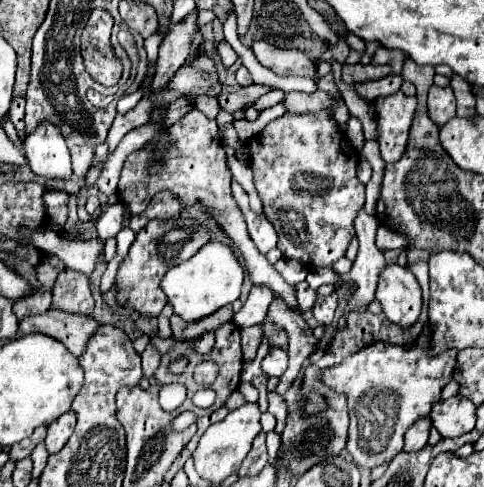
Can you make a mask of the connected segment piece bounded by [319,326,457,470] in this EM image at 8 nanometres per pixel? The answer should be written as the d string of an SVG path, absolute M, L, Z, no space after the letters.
M425 326L419 338L411 348L405 346L393 346L387 342L375 342L367 348L361 348L359 352L343 358L341 364L333 368L325 368L325 372L319 372L321 382L339 394L345 394L347 398L347 410L349 410L349 438L347 438L347 452L351 454L357 468L377 468L395 458L403 450L403 434L413 426L419 418L427 418L431 412L431 404L441 398L441 390L447 382L453 380L453 370L457 364L457 350L445 350L441 356L431 356L431 328Z

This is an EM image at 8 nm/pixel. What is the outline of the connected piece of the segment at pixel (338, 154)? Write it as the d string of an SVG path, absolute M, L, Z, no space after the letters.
M331 110L315 114L285 114L265 126L263 132L249 140L253 182L267 212L267 220L279 234L277 248L285 258L299 260L311 268L333 268L345 256L347 246L355 234L353 222L365 206L365 186L357 178L359 152L347 142L339 130Z

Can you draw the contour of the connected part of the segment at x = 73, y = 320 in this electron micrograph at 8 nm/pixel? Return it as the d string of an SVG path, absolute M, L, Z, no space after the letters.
M51 308L45 314L39 316L29 316L19 322L19 332L21 334L47 334L67 346L67 350L73 356L81 356L85 352L85 346L89 338L95 334L95 330L101 326L93 316L83 316L83 314L69 314L63 310Z

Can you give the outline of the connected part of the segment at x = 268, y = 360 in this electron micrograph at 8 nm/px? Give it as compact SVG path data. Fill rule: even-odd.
M273 346L269 350L269 354L263 358L261 366L263 366L263 372L267 376L281 376L287 368L287 352L279 346Z

